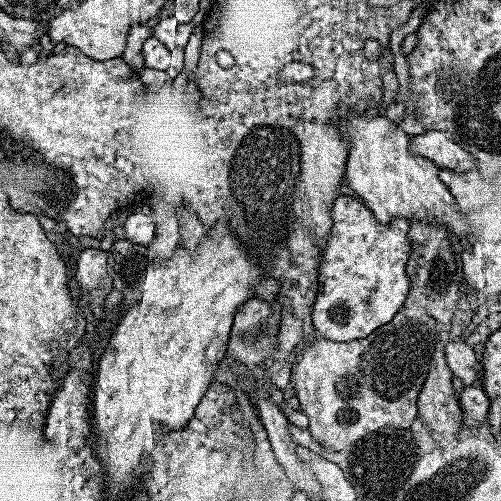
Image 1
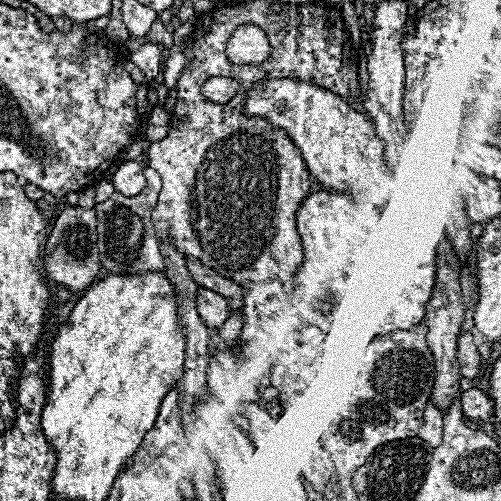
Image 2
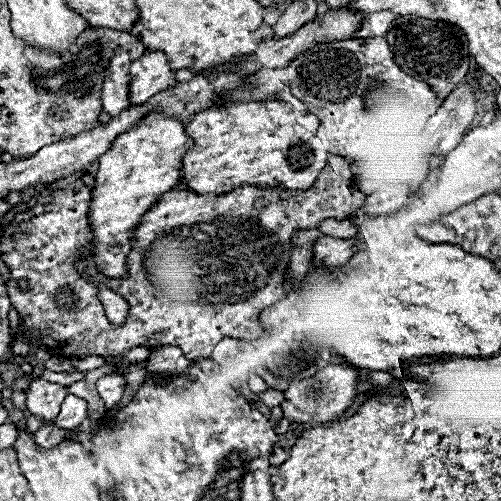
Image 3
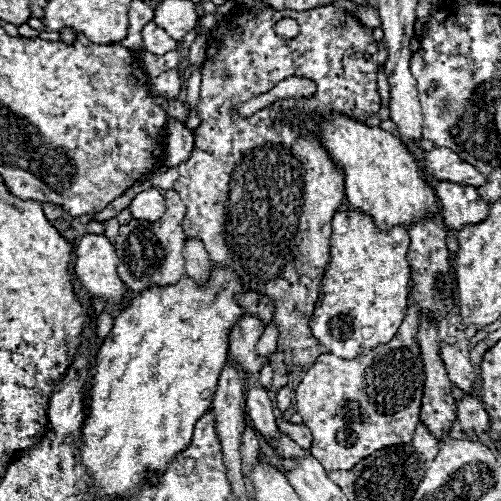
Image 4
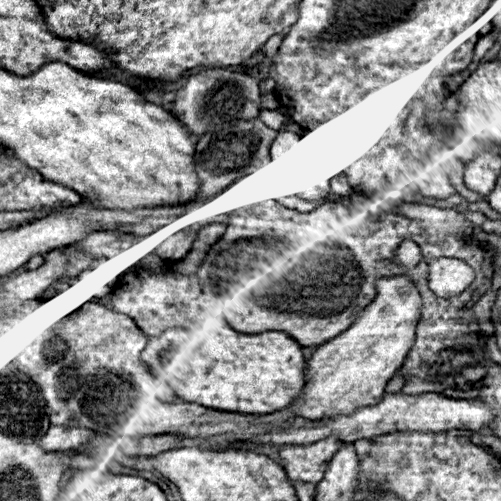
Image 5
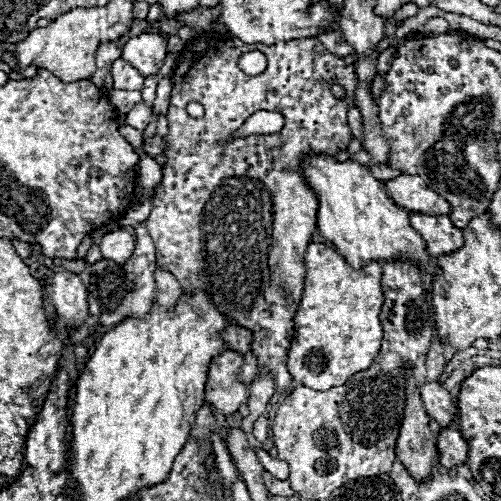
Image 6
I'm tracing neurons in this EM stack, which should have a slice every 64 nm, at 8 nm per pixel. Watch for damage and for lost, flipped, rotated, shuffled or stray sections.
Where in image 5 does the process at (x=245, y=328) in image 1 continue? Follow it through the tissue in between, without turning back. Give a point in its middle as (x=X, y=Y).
(x=173, y=248)

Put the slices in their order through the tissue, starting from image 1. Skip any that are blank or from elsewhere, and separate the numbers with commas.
1, 6, 4, 3, 2, 5

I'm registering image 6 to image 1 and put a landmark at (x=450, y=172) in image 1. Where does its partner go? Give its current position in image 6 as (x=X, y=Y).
(x=421, y=217)

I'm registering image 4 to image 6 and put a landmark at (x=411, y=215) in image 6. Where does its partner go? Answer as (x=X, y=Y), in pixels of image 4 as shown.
(x=439, y=186)

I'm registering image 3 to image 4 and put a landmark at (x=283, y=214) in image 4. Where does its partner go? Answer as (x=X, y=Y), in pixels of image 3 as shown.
(x=207, y=243)

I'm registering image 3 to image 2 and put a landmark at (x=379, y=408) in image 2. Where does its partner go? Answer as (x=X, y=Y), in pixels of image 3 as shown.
(x=369, y=81)

